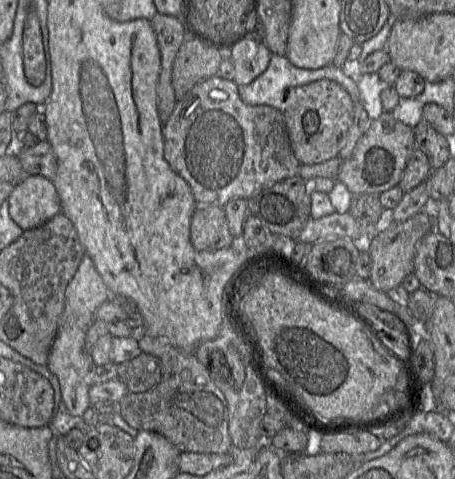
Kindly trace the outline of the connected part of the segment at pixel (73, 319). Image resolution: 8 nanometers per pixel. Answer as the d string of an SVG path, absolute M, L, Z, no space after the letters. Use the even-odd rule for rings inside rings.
M86 255L66 288L65 309L46 364L58 378L62 402L73 416L82 416L91 405L89 399L91 385L86 382L86 375L94 364L85 346L86 332L94 321L98 307L110 297L111 293L92 259Z

